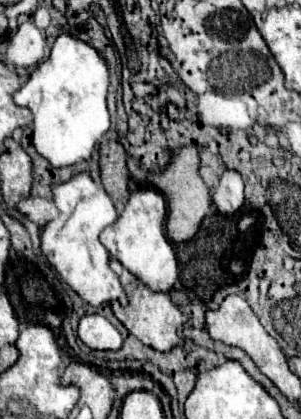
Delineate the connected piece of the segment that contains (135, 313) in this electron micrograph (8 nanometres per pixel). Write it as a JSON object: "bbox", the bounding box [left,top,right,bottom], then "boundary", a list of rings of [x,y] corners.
{"bbox":[110,260,186,352],"boundary":[[[112,260],[110,262],[112,270],[120,276],[120,282],[122,282],[122,288],[128,296],[128,306],[122,308],[122,306],[114,306],[114,314],[116,318],[146,346],[158,350],[158,352],[170,352],[172,348],[176,346],[182,346],[184,344],[184,338],[180,336],[180,328],[186,321],[186,318],[178,306],[170,300],[168,294],[164,292],[152,292],[144,282],[140,282],[134,274],[130,274],[118,260]]]}

